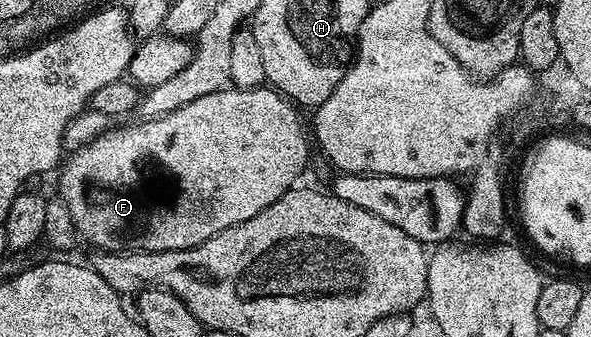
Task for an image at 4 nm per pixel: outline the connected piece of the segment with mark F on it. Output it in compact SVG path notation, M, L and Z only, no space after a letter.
M267 85L262 86L246 86L243 88L225 88L218 92L210 92L210 96L198 96L198 100L190 100L190 104L186 104L182 108L178 108L174 112L164 114L161 118L150 118L147 120L136 120L133 126L120 126L117 130L108 130L105 134L97 136L93 142L88 142L85 146L80 146L72 155L67 155L66 161L63 163L60 174L60 192L58 192L58 198L65 202L66 208L70 208L70 216L74 220L76 225L77 235L81 239L84 238L92 245L92 248L96 250L128 250L129 248L134 250L192 250L198 244L202 244L206 240L210 240L210 236L214 236L218 232L222 232L226 228L230 228L234 224L242 224L246 220L250 220L250 216L258 216L258 212L262 212L262 208L270 208L270 204L274 204L274 200L278 200L284 193L290 189L293 189L297 185L296 182L300 178L300 173L304 170L304 165L308 162L308 142L310 146L310 138L304 135L304 126L300 123L297 107L293 105L289 99L285 98L279 90L275 88L269 88Z

